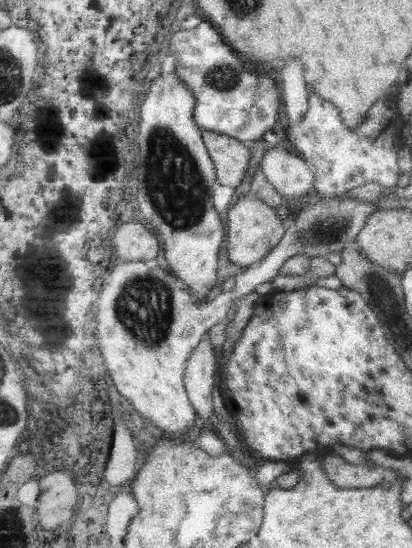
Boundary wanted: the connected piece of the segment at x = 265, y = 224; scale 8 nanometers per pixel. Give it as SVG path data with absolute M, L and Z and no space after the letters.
M242 196L227 210L226 248L229 259L235 265L246 268L261 261L279 242L285 233L287 222L281 220L275 210L254 196Z

